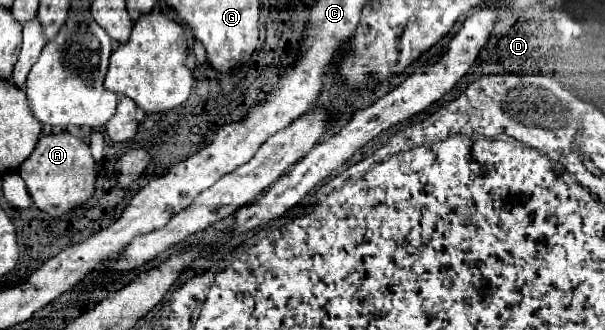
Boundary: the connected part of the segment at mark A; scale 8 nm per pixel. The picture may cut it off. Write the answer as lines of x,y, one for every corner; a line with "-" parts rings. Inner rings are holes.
66,130
42,134
34,152
20,164
18,174
26,182
26,188
34,204
54,218
66,214
76,206
82,206
92,196
94,180
96,180
90,146

